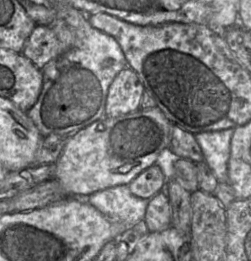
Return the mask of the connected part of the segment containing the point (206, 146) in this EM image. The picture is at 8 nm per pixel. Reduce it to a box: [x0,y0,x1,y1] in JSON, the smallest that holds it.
[194,128,234,183]

